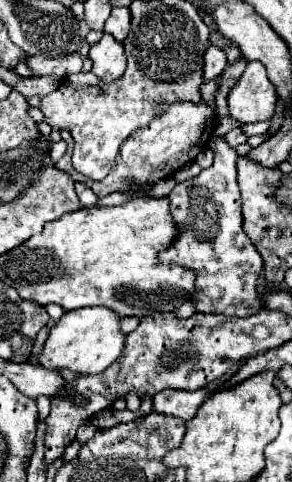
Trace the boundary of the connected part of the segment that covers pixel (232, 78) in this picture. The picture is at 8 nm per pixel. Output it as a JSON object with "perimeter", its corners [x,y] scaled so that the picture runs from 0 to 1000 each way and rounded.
{"perimeter":[[[818,120],[812,129],[777,129],[771,145],[757,149],[757,174],[736,199],[736,220],[743,220],[743,241],[784,241],[784,224],[777,224],[777,199],[791,191],[791,183],[812,174],[818,158],[832,154],[846,137],[839,120]]]}

